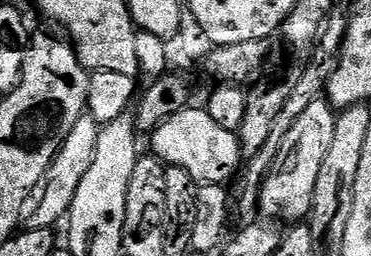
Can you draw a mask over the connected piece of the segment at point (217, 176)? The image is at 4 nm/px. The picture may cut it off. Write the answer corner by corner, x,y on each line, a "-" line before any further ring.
190,106
176,112
151,133
151,140
152,155
166,165
185,168
198,185
225,184
236,174
237,167
239,172
243,164
238,133
219,126
219,122
215,122
215,118
211,118
208,110
203,108

